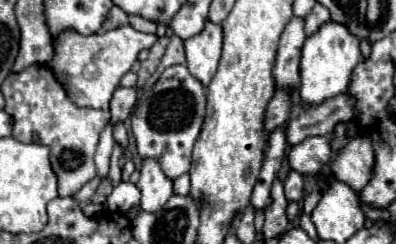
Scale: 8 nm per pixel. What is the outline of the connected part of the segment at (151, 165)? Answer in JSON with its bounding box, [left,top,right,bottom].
[137,157,173,211]

